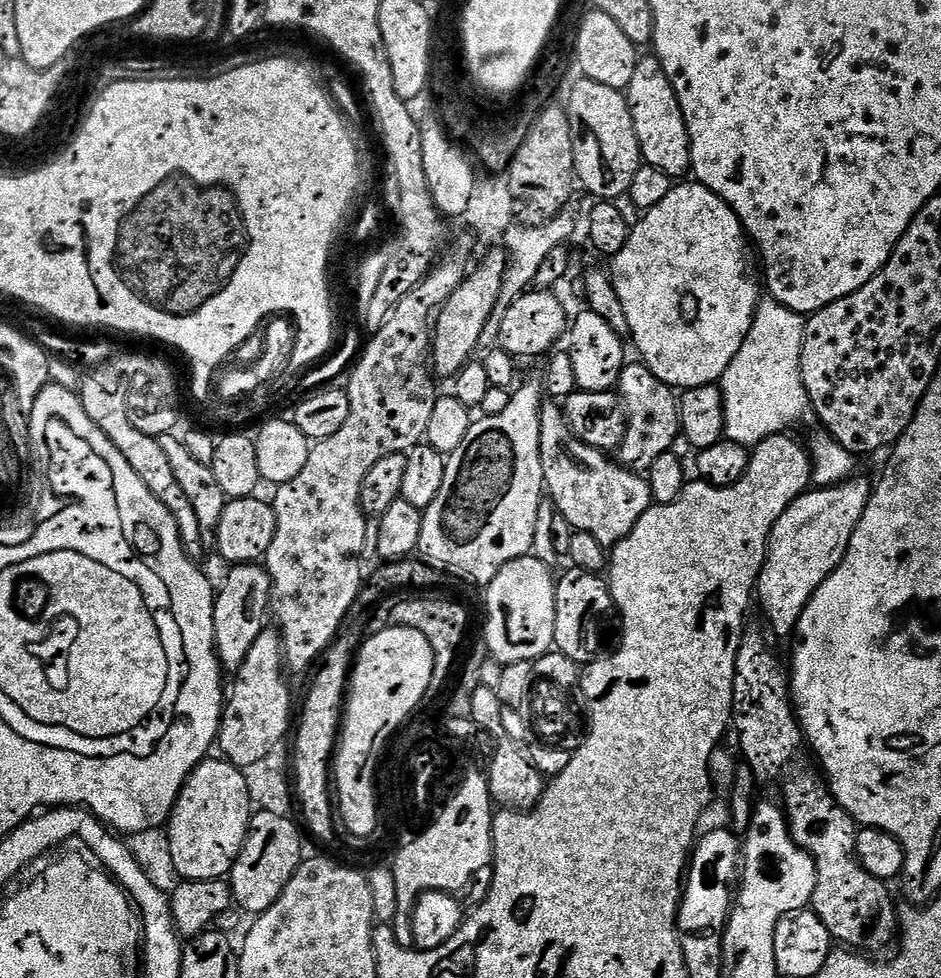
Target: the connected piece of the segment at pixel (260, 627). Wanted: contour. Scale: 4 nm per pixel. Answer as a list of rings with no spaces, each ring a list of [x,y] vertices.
[[[257,563],[233,565],[228,572],[226,583],[215,595],[215,644],[221,667],[235,672],[245,660],[254,639],[265,631],[264,618],[267,619],[271,609],[272,579],[267,569]]]

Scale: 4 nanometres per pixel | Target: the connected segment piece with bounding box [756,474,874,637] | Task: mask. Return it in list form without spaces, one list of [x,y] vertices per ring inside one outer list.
[[[857,474],[852,479],[845,480],[842,484],[836,484],[832,488],[809,490],[784,511],[782,518],[778,518],[768,539],[768,560],[756,582],[758,608],[760,604],[769,626],[778,635],[791,637],[795,633],[798,622],[802,618],[802,610],[806,610],[806,606],[818,590],[818,586],[822,586],[822,582],[826,582],[828,575],[843,562],[844,555],[848,553],[850,538],[866,510],[874,487],[871,479],[863,480],[862,476]]]

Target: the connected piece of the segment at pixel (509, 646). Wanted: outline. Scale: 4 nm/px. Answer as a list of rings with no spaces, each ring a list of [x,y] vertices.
[[[529,554],[502,566],[486,586],[488,625],[484,628],[484,640],[492,651],[489,652],[491,659],[500,661],[502,665],[523,660],[534,662],[553,647],[556,580],[552,572],[549,565]]]

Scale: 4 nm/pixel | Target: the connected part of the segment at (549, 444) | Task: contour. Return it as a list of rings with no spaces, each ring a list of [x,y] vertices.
[[[556,402],[548,403],[540,410],[540,457],[547,495],[554,502],[559,516],[566,518],[566,522],[570,522],[575,531],[598,538],[605,550],[611,550],[618,542],[622,542],[622,538],[626,538],[626,534],[630,534],[630,530],[634,530],[638,518],[642,518],[642,514],[646,514],[646,510],[652,507],[654,501],[650,486],[643,475],[625,468],[623,464],[610,458],[609,453],[600,452],[594,446],[579,440],[564,417],[563,407]]]

